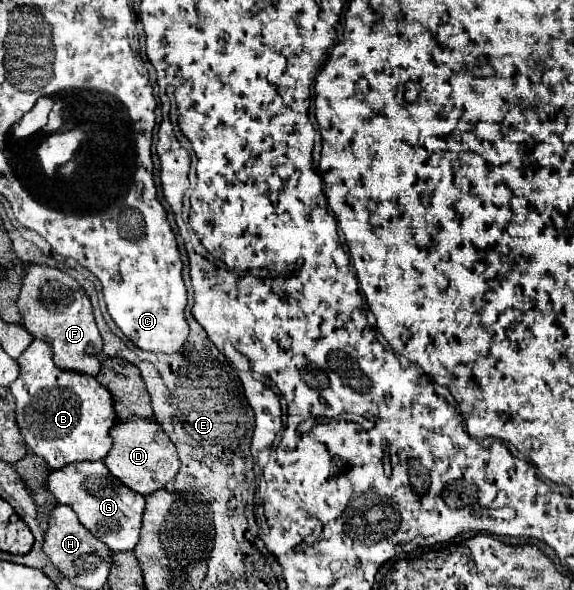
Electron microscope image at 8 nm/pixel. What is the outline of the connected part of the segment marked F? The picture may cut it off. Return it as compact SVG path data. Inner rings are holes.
M31 265L27 275L23 277L17 307L23 315L25 329L33 337L47 341L51 345L53 361L57 367L85 373L85 375L99 373L103 339L93 321L91 301L87 293L81 289L81 285L71 275L59 269L53 269L53 267Z

